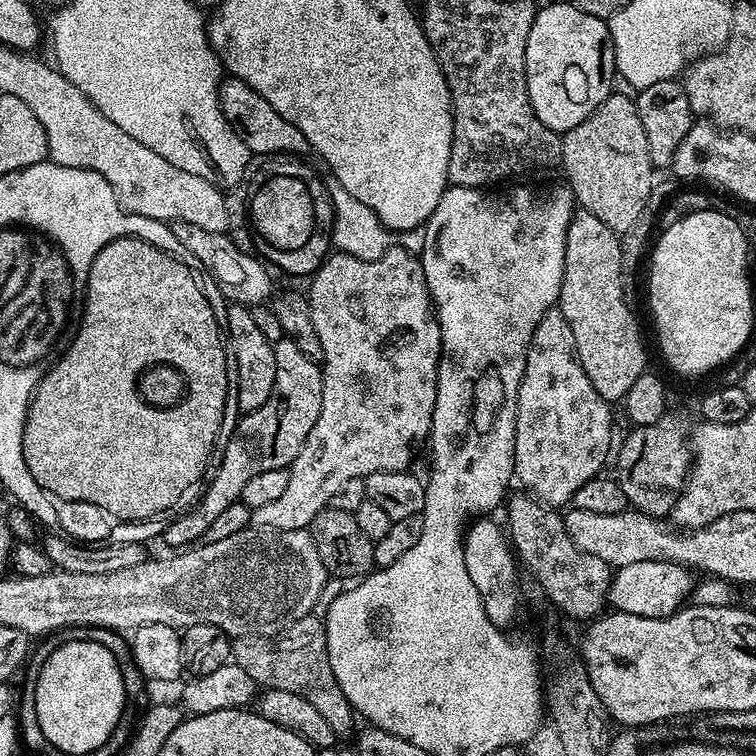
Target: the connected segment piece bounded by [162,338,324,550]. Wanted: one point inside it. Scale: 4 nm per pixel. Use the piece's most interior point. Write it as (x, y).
(269, 438)

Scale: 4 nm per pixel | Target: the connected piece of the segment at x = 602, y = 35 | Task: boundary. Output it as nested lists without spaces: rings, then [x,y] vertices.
[[[567,2],[548,4],[537,11],[534,26],[530,26],[530,38],[526,38],[526,86],[534,114],[538,114],[547,128],[563,134],[578,126],[578,122],[590,118],[592,111],[613,91],[615,76],[612,36],[601,17],[586,14],[586,10],[578,10],[578,6],[570,6]]]

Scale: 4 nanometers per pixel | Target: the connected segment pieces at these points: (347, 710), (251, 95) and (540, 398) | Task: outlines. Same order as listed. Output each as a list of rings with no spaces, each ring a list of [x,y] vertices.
[[[313,614],[303,620],[294,622],[289,628],[275,632],[273,636],[238,636],[232,640],[231,659],[250,678],[254,678],[257,686],[290,690],[290,694],[302,694],[310,706],[315,706],[326,718],[330,730],[334,730],[337,738],[352,728],[354,713],[346,694],[338,686],[334,678],[334,670],[330,670],[330,654],[326,650],[326,630],[323,619]]]
[[[228,78],[221,83],[220,109],[226,122],[230,122],[230,126],[238,134],[238,138],[246,142],[249,153],[256,155],[257,152],[260,158],[272,158],[277,154],[291,154],[300,158],[305,155],[303,152],[309,151],[306,134],[302,134],[298,126],[286,122],[286,118],[282,118],[282,114],[278,114],[278,110],[274,110],[274,106],[270,106],[270,102],[262,98],[262,94],[246,86],[246,82]]]
[[[559,310],[546,313],[532,335],[516,399],[515,479],[521,480],[528,487],[525,489],[543,504],[567,505],[585,482],[605,471],[604,463],[607,460],[609,463],[614,440],[612,444],[612,412],[608,408],[611,408],[609,401],[601,398],[598,390],[590,386],[590,378],[586,378],[586,370],[582,370],[580,359],[576,357],[570,322],[566,322]]]

